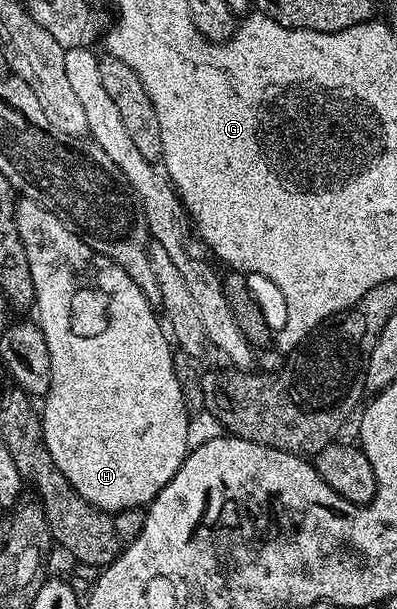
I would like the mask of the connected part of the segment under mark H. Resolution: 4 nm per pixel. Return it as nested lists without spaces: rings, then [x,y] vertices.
[[[22,197],[17,204],[17,227],[23,240],[23,248],[27,252],[27,264],[31,268],[35,311],[37,310],[35,321],[47,340],[47,352],[51,352],[51,384],[49,393],[43,399],[45,410],[43,406],[40,411],[41,431],[47,452],[51,452],[51,460],[55,460],[59,472],[63,472],[63,476],[69,478],[73,491],[92,506],[96,506],[98,510],[116,512],[148,507],[157,493],[169,483],[171,476],[179,472],[185,455],[191,449],[187,444],[190,415],[186,413],[183,404],[183,392],[179,380],[175,380],[173,367],[175,350],[167,337],[166,327],[159,319],[158,311],[147,300],[147,296],[139,292],[139,284],[135,284],[135,280],[131,280],[131,276],[127,276],[127,272],[123,272],[119,264],[109,261],[107,256],[96,254],[62,218],[55,216],[55,212],[51,212],[35,200]]]

